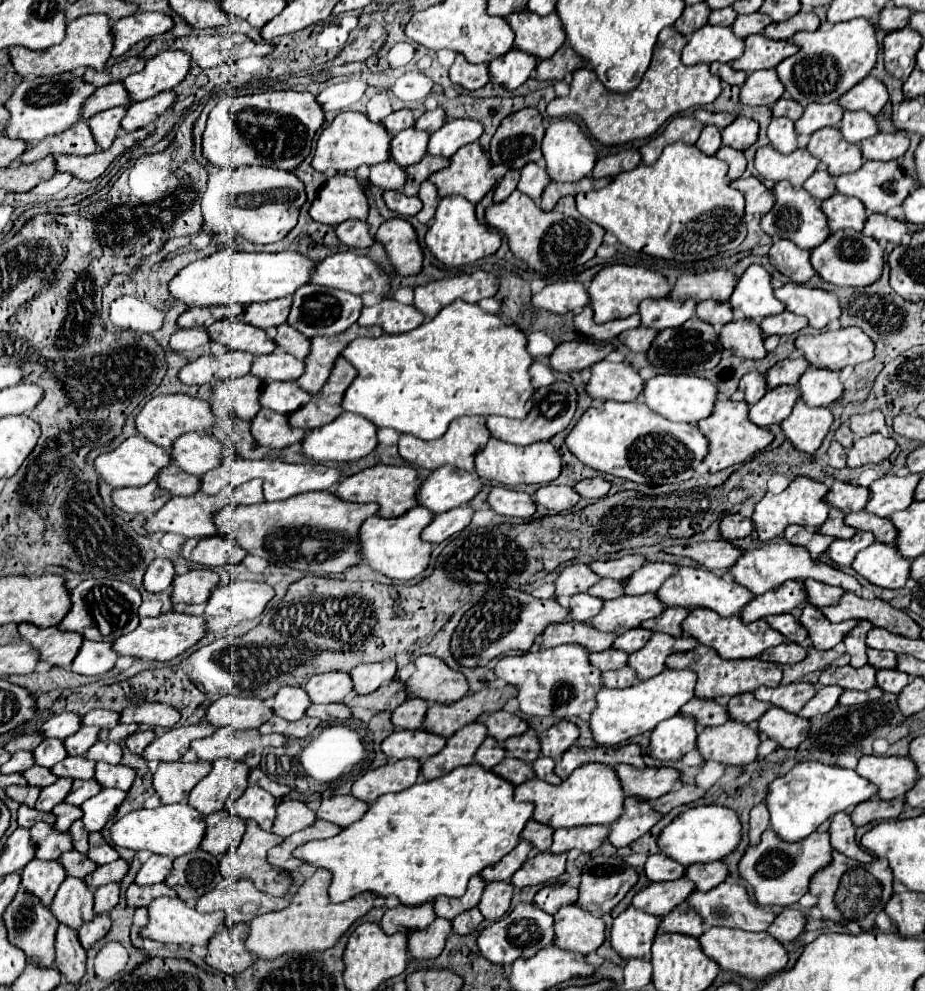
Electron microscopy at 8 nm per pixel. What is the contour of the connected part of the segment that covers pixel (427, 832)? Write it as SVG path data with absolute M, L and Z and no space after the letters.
M477 763L457 767L439 779L415 783L401 793L381 795L367 809L361 821L351 823L331 839L309 841L297 847L293 857L331 873L331 885L327 893L333 903L347 901L365 891L377 897L397 897L399 903L407 907L431 903L439 895L461 897L473 875L481 873L487 865L501 861L519 843L521 831L533 815L535 805L515 803L513 789L515 787L509 781Z

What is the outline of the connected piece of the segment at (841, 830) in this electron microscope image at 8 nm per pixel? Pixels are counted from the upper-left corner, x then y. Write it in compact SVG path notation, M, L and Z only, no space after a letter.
M837 813L831 821L831 845L835 851L851 857L851 859L857 859L861 863L871 863L873 857L861 847L857 845L855 841L855 825L853 821L849 819L847 813Z

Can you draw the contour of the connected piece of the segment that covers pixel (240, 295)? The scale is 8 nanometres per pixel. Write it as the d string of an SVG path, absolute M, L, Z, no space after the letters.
M217 251L205 259L187 265L175 279L171 279L169 289L175 299L185 301L189 307L211 307L229 303L249 305L257 301L271 301L293 295L299 287L311 281L315 265L317 263L311 257L295 251L281 253Z

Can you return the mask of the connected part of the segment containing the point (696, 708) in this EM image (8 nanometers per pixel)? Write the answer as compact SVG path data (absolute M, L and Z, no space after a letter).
M697 697L685 703L685 707L681 707L679 713L685 717L693 717L695 723L701 727L715 727L729 719L725 705L719 705L713 699L697 699Z

